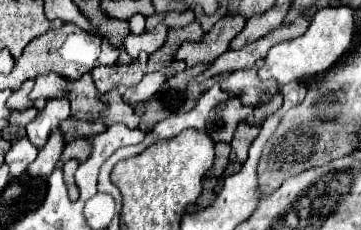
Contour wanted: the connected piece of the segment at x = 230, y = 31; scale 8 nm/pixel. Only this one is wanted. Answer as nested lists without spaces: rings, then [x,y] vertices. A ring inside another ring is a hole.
[[[223,17],[215,23],[211,31],[203,35],[201,41],[183,43],[177,49],[175,59],[185,61],[189,67],[199,63],[209,65],[211,61],[215,61],[219,55],[223,55],[229,49],[229,41],[243,29],[243,25],[245,25],[243,17]]]

